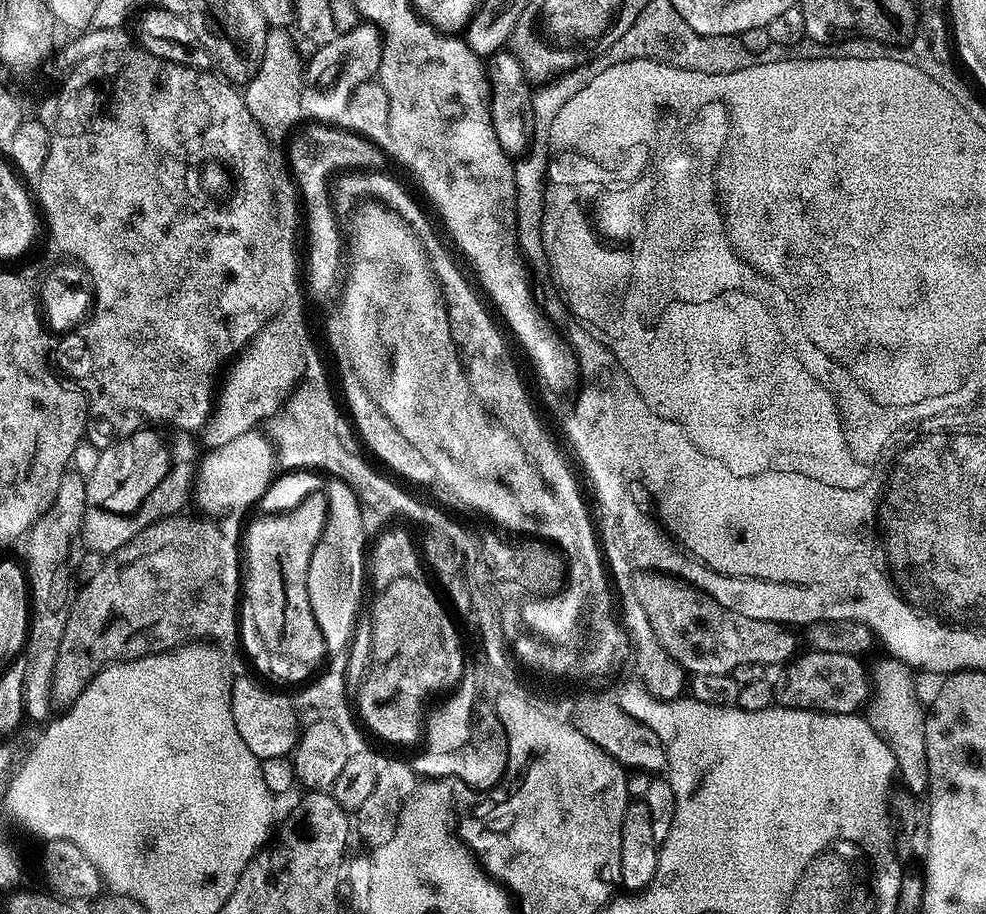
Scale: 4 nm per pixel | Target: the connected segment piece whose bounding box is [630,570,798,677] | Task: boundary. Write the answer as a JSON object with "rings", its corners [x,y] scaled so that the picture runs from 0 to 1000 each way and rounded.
{"rings":[[[649,624],[644,629],[645,631],[641,635],[641,643],[639,643],[640,651],[647,654],[651,667],[655,667],[655,676],[659,676],[659,685],[663,689],[663,694],[669,699],[673,710],[694,730],[695,736],[707,735],[710,740],[737,741],[748,729],[758,726],[774,726],[776,729],[792,726],[795,729],[808,717],[807,696],[795,683],[753,676],[753,672],[744,672],[728,659],[721,656],[717,647],[703,643],[675,628]]]}

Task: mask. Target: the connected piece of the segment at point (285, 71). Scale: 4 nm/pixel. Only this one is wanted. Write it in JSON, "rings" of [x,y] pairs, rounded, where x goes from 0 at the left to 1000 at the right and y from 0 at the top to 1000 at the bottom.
{"rings":[[[286,31],[273,34],[266,68],[258,85],[252,89],[245,101],[254,125],[260,130],[270,151],[277,155],[291,154],[301,139],[299,136],[306,131],[304,120],[304,96],[308,92],[306,61],[304,66],[294,36],[295,34]]]}

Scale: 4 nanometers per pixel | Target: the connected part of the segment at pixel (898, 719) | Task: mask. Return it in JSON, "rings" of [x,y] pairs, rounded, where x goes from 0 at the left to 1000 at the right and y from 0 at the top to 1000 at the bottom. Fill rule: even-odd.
{"rings":[[[909,722],[895,723],[889,729],[888,735],[886,731],[886,770],[888,766],[888,776],[882,780],[882,787],[884,796],[903,816],[903,821],[908,827],[912,852],[914,856],[916,853],[922,864],[920,868],[925,871],[932,871],[931,869],[935,871],[940,868],[942,858],[942,834],[939,833],[939,777],[937,772],[933,772],[933,761],[929,758],[929,744],[925,741],[924,733],[917,729],[919,726],[916,723]]]}

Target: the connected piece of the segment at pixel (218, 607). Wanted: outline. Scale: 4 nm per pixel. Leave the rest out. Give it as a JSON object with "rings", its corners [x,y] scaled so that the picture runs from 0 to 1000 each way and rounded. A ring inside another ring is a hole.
{"rings":[[[180,562],[176,565],[167,565],[166,568],[148,575],[148,580],[144,580],[136,589],[132,589],[132,593],[128,593],[128,597],[124,597],[120,603],[113,605],[106,612],[103,624],[99,624],[96,632],[91,632],[91,637],[87,637],[80,644],[82,648],[76,649],[75,655],[72,658],[69,666],[69,675],[67,676],[67,689],[63,694],[63,707],[59,707],[59,724],[55,724],[55,737],[53,739],[53,769],[58,776],[68,777],[87,755],[89,747],[98,740],[101,734],[109,731],[111,726],[125,724],[128,722],[142,722],[145,718],[157,718],[163,713],[177,713],[180,709],[188,708],[192,705],[200,702],[223,702],[219,700],[227,700],[230,696],[238,697],[241,691],[241,653],[245,648],[245,608],[241,603],[241,595],[234,591],[221,574],[218,568],[203,565],[187,565],[188,562]]]}

